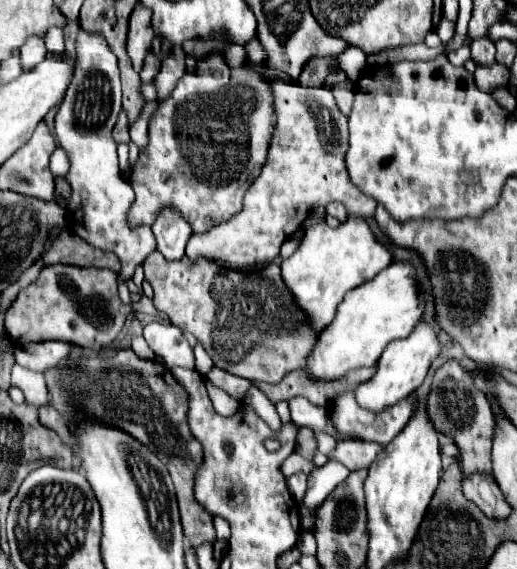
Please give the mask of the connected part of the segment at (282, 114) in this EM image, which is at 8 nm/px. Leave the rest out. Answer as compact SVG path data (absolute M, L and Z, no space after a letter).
M284 82L274 86L274 108L276 108L276 130L270 142L268 160L262 168L262 174L252 182L244 196L244 208L240 214L232 216L228 222L210 228L204 234L194 234L186 246L186 256L196 258L204 256L208 260L220 260L224 266L234 270L246 270L254 266L266 266L280 256L280 246L296 230L302 228L302 222L308 218L308 212L314 204L326 206L328 202L342 202L350 216L368 218L376 210L376 200L356 188L348 176L344 156L348 152L348 118L334 104L328 110L310 110L310 106L298 96L298 86Z

